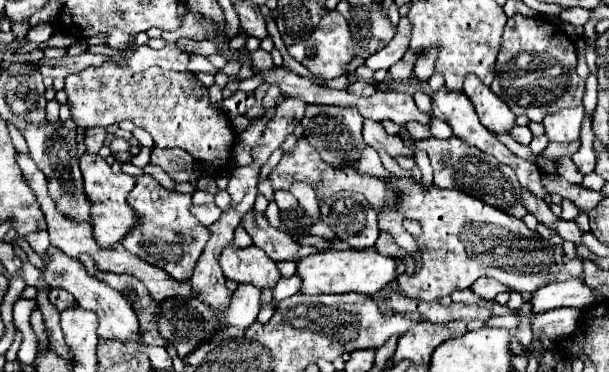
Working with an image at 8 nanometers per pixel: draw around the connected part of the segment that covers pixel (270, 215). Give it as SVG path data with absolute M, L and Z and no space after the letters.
M274 199L269 202L267 209L265 211L265 216L268 219L268 222L271 226L283 232L288 232L286 226L280 220L280 209L278 208Z

